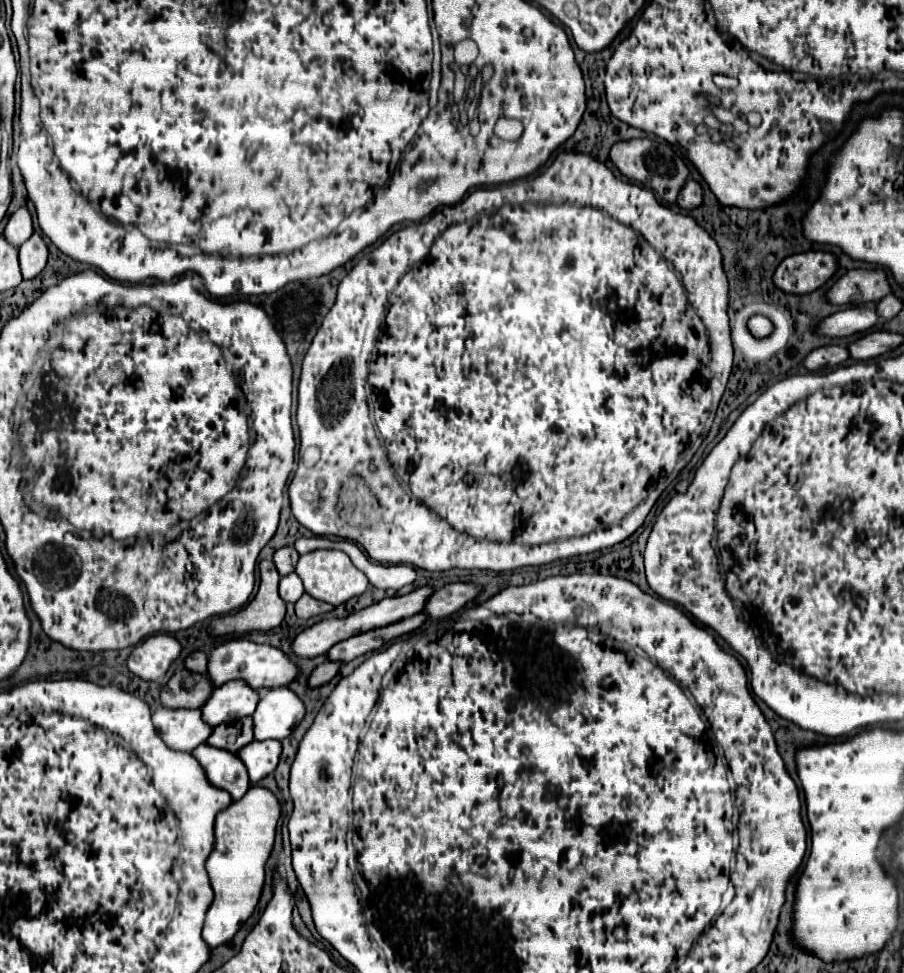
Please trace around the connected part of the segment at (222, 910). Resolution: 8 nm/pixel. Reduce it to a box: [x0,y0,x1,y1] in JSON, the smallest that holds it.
[202,787,280,947]

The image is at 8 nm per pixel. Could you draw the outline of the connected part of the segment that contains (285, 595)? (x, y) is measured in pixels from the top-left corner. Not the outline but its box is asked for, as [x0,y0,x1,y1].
[280,573,304,603]

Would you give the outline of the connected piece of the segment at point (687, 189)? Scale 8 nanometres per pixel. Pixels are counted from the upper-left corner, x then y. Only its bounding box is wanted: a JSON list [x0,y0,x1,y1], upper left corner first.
[676,179,702,209]

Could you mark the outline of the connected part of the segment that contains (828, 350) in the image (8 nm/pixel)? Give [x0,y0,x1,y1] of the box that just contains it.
[802,345,848,371]

